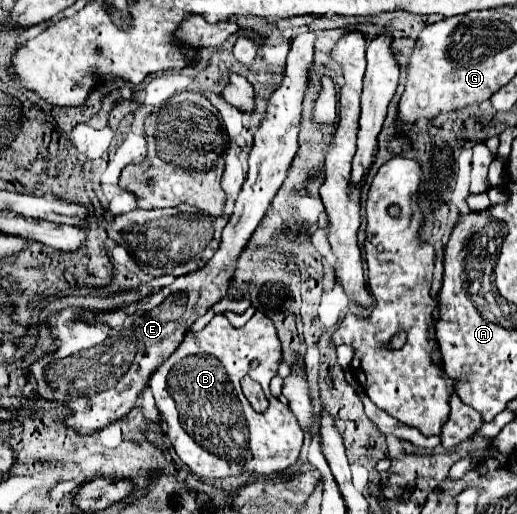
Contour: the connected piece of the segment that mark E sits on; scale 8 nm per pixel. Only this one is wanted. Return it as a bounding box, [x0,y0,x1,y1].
[28,30,312,434]

